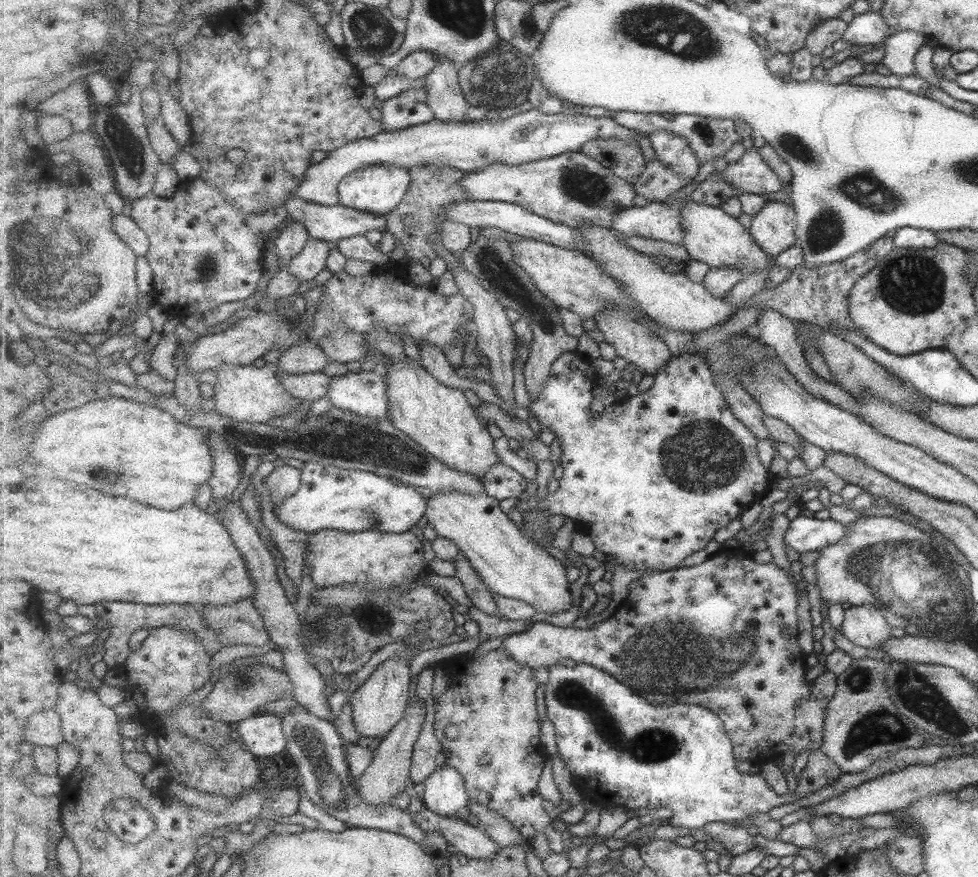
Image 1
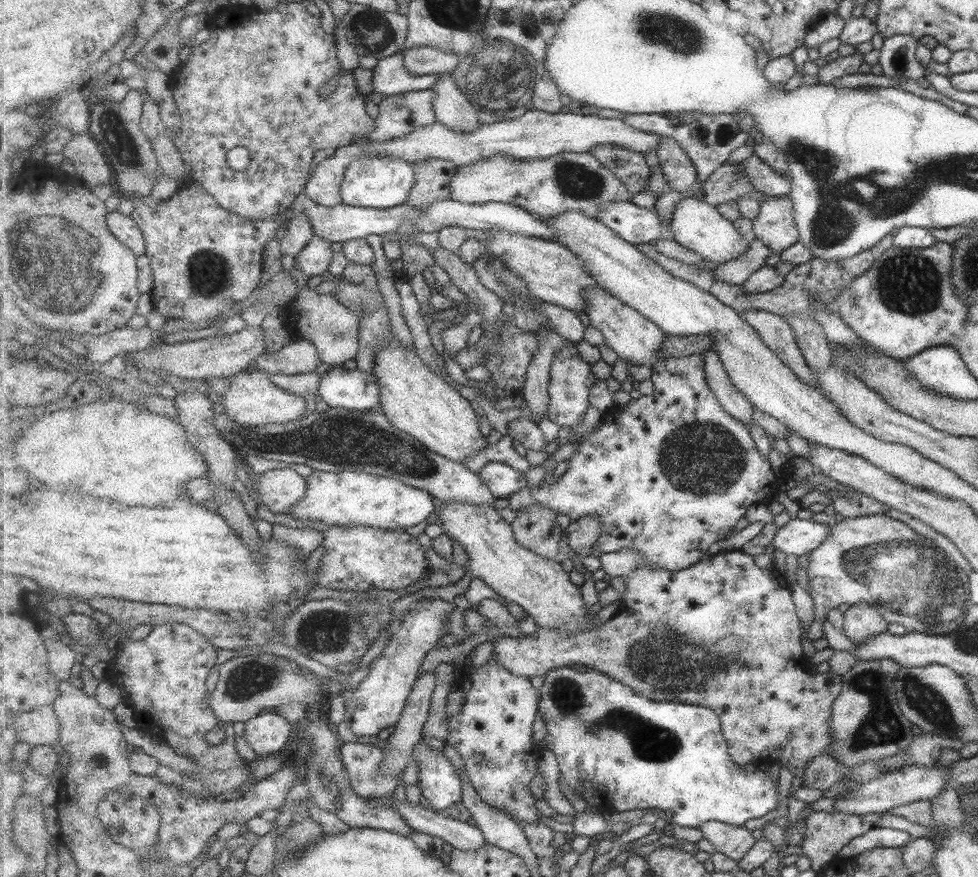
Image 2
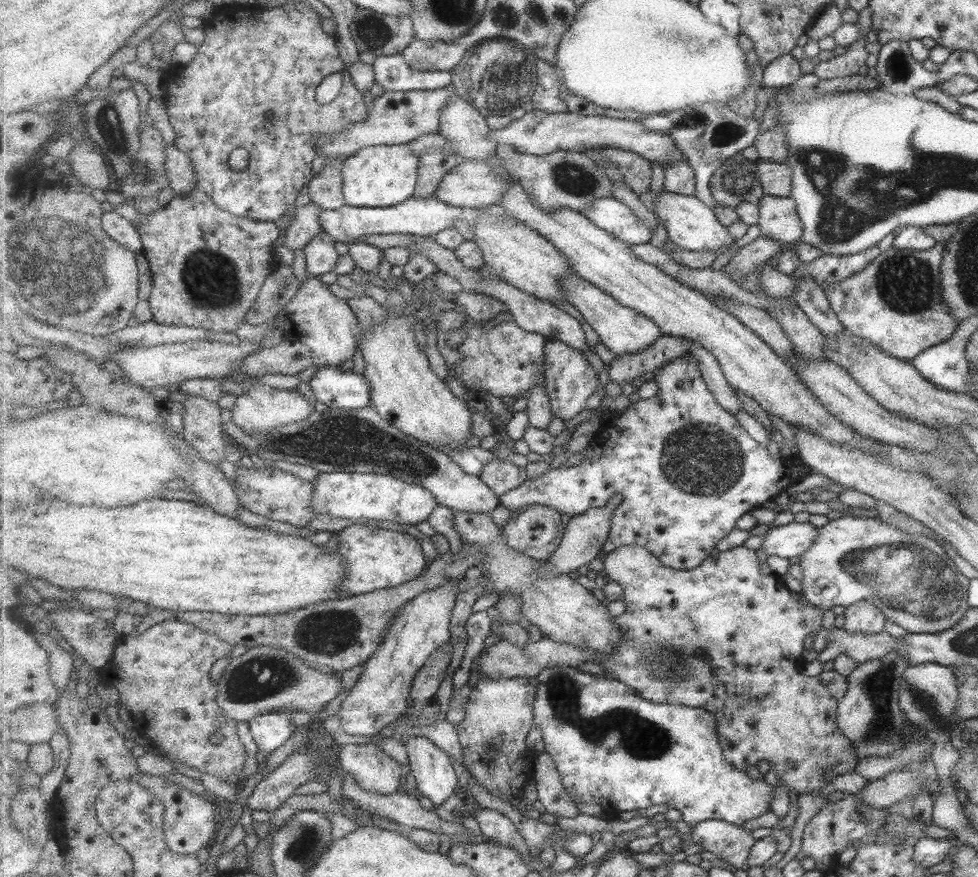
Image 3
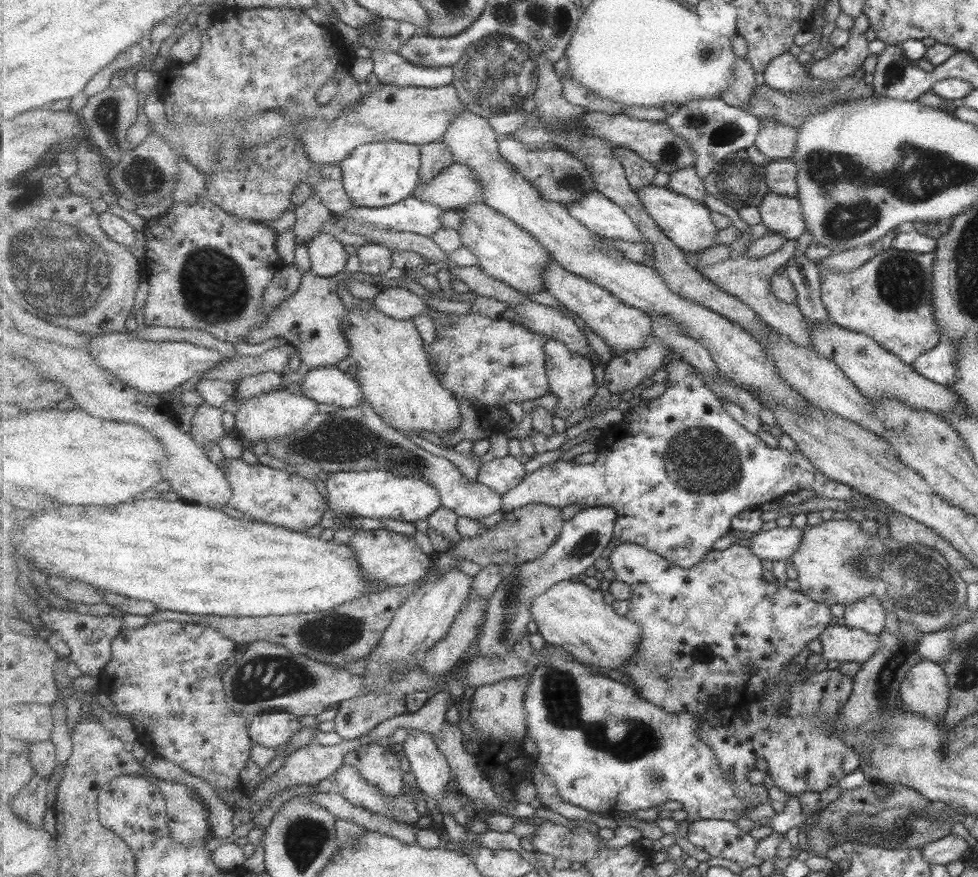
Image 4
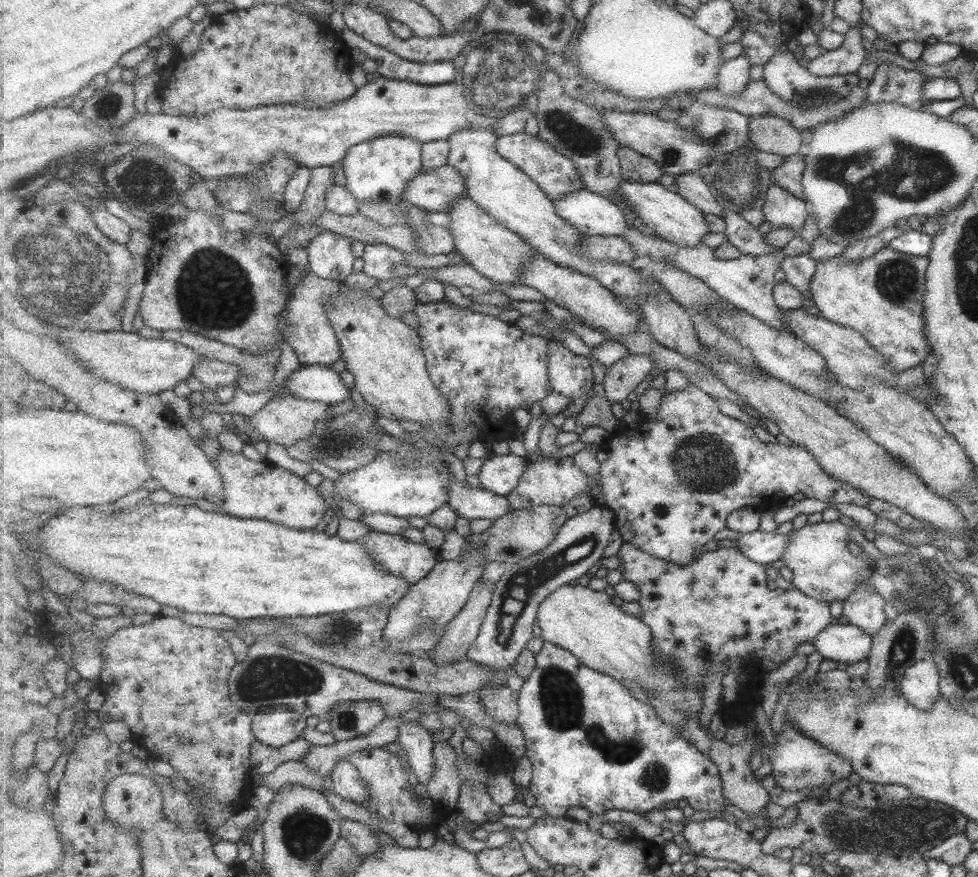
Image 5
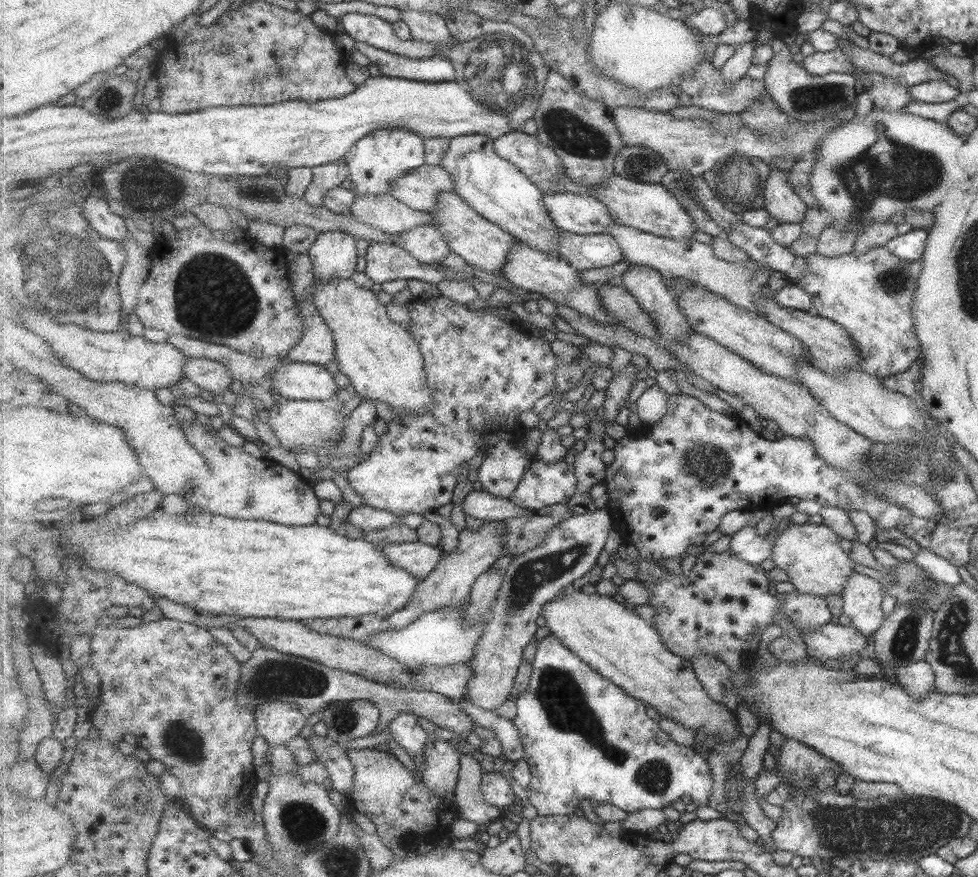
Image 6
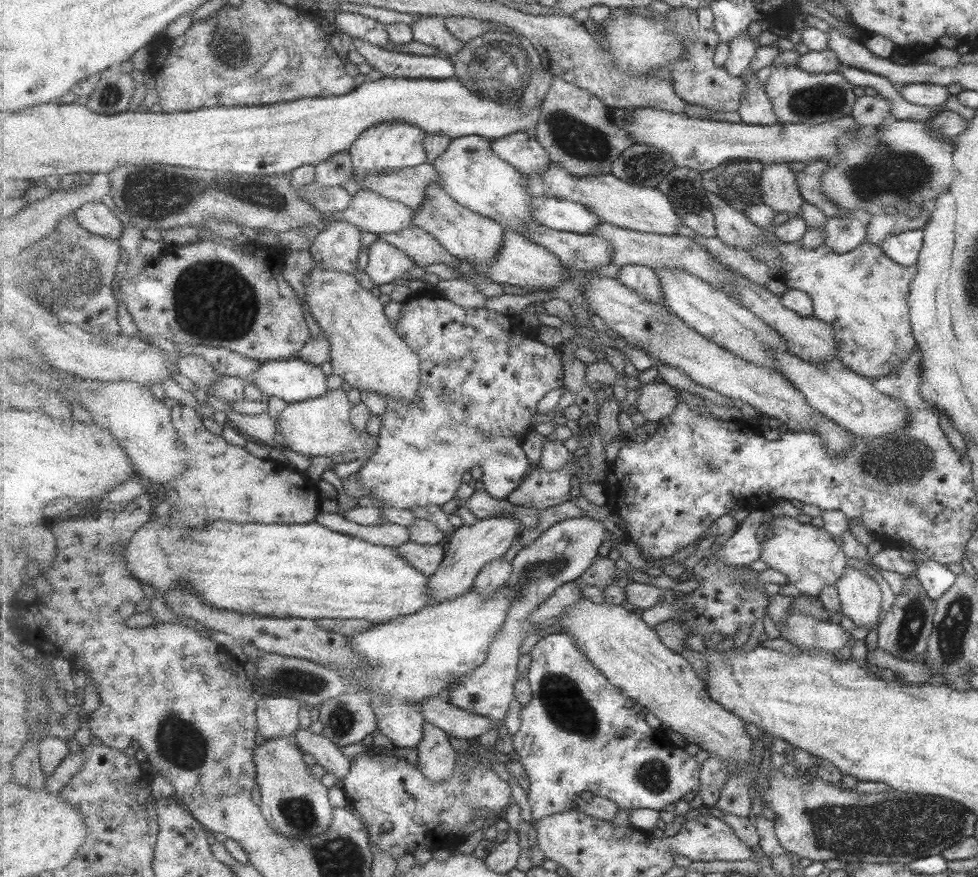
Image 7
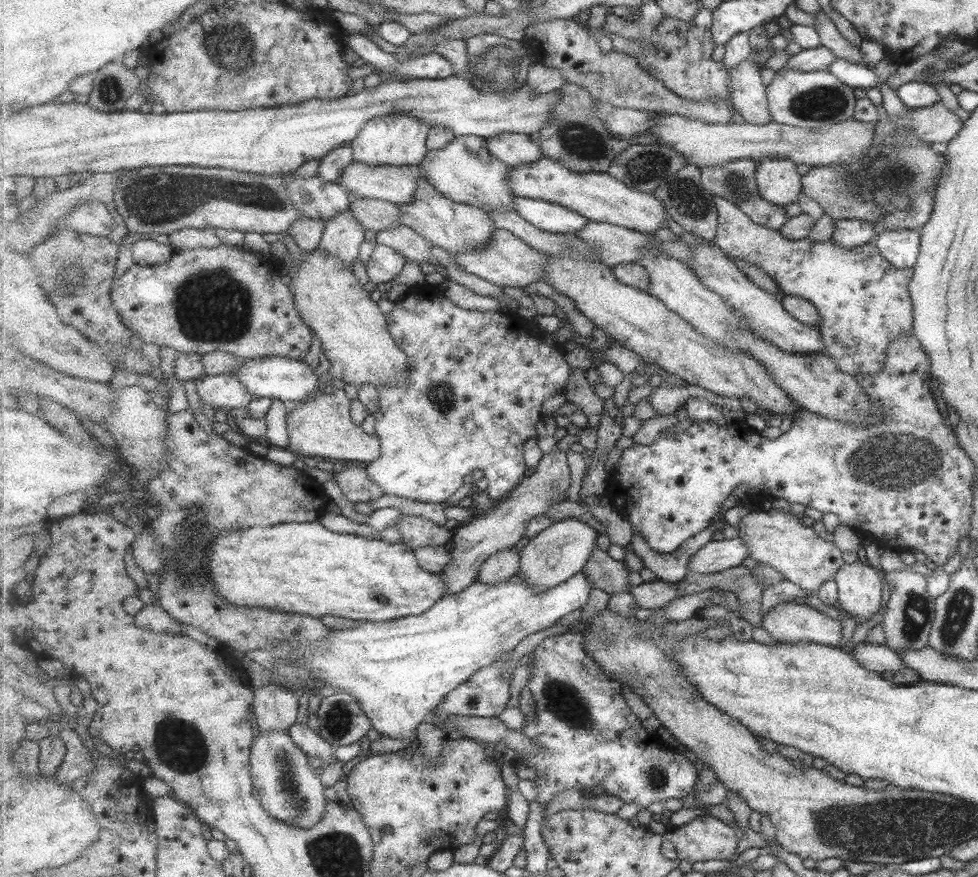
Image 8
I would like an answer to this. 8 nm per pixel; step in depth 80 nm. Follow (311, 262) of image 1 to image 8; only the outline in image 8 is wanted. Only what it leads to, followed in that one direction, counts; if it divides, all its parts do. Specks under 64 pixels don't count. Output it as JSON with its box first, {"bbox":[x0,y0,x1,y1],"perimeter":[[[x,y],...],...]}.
{"bbox":[319,208,366,266],"perimeter":[[[351,208],[326,221],[326,228],[319,249],[353,266],[353,262],[359,258],[361,244],[365,242],[366,228],[354,217]]]}

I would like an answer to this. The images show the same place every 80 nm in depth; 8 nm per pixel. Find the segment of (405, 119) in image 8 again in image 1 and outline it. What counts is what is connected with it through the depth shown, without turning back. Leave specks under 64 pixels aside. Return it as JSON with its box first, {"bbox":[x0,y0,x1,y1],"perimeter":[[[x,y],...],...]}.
{"bbox":[339,165,412,214],"perimeter":[[[369,165],[349,173],[339,185],[340,204],[365,212],[389,214],[401,203],[410,189],[412,174],[409,168],[397,165]]]}

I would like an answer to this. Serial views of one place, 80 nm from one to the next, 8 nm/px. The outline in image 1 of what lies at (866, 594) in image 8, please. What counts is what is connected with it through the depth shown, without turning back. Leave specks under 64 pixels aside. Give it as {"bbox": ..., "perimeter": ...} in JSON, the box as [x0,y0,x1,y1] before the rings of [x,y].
{"bbox":[840,603,891,648],"perimeter":[[[865,603],[844,610],[840,633],[855,646],[874,648],[891,637],[889,632],[890,624],[878,607]]]}

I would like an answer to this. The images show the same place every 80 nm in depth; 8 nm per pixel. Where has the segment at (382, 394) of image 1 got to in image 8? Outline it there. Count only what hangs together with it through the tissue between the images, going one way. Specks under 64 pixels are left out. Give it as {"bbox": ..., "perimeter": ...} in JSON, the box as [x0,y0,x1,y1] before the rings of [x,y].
{"bbox":[237,356,320,406],"perimeter":[[[267,356],[267,358],[253,358],[242,360],[237,379],[245,385],[245,389],[251,394],[256,394],[259,398],[279,399],[290,406],[296,405],[299,400],[304,400],[309,394],[317,390],[320,374],[311,370],[303,361],[279,356]]]}

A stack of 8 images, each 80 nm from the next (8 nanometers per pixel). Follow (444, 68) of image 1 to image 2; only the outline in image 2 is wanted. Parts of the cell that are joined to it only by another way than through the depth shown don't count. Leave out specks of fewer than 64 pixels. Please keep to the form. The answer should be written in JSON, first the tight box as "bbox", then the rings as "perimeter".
{"bbox":[433,74,484,132],"perimeter":[[[441,74],[433,89],[438,98],[434,109],[438,122],[455,132],[475,132],[484,122],[479,118],[480,111],[455,84],[456,79],[449,74]]]}

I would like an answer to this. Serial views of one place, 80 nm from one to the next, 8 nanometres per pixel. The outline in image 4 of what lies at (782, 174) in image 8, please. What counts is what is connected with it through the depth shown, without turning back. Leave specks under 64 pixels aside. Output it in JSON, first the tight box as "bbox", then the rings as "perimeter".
{"bbox":[759,191,804,240],"perimeter":[[[770,191],[759,207],[768,232],[797,240],[803,234],[804,210],[798,198]]]}

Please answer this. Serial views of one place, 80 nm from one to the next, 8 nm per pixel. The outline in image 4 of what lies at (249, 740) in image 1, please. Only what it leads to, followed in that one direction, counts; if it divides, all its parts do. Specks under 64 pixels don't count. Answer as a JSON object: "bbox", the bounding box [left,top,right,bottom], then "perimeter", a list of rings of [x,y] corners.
{"bbox":[249,711,303,748],"perimeter":[[[287,711],[255,715],[249,725],[254,743],[273,748],[289,742],[303,728],[299,715]]]}

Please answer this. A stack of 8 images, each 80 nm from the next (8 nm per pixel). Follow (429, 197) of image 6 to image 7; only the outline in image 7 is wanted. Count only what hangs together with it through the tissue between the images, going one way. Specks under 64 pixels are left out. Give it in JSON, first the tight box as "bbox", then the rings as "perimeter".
{"bbox":[353,162,440,210],"perimeter":[[[430,162],[359,178],[354,168],[353,178],[361,188],[401,202],[413,210],[420,209],[426,202],[427,187],[440,182],[439,171]]]}

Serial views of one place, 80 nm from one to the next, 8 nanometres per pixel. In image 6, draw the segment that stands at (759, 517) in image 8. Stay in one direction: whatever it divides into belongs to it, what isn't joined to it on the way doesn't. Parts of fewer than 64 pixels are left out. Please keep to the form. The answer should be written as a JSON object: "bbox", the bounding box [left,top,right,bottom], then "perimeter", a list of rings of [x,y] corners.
{"bbox":[770,523,854,597],"perimeter":[[[822,523],[788,524],[774,540],[770,560],[786,572],[797,591],[816,597],[839,596],[847,577],[854,572],[852,560],[839,548],[839,539]]]}

